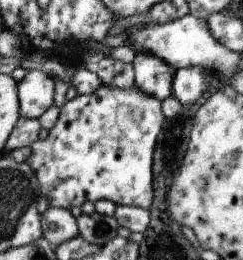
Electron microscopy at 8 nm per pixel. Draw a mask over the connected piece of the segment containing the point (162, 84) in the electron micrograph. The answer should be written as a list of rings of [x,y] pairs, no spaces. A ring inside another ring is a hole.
[[[136,53],[130,65],[133,67],[134,87],[160,101],[172,96],[170,85],[176,69],[166,61],[150,53]]]

